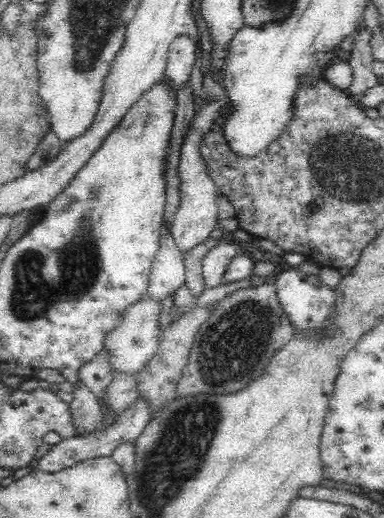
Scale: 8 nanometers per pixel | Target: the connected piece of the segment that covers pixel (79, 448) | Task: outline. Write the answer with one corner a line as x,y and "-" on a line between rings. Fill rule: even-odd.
139,398
134,406
131,406
129,410
123,412
123,414
106,429
87,434
83,437
62,439
59,444
53,446
49,452
37,462
36,468
43,472
54,473
91,458
110,456
119,446
122,446
121,444
125,444
125,442
134,442
136,437
143,432
149,422
149,409
146,402

